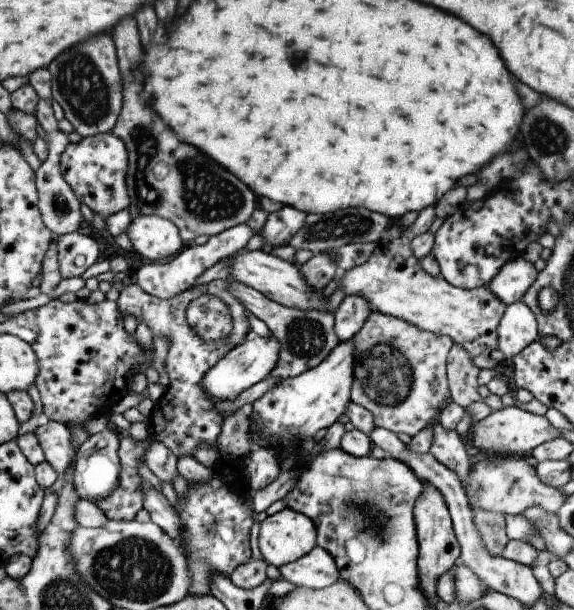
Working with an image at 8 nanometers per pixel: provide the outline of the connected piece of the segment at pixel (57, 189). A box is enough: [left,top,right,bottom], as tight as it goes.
[34,99,84,237]

